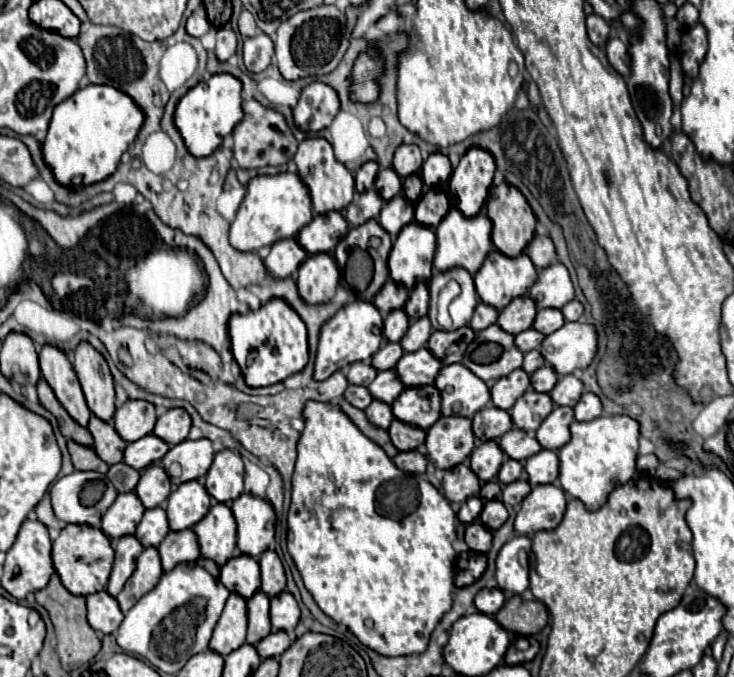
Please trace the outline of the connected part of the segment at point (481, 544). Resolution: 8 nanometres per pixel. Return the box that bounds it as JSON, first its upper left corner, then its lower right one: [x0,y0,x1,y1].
[465,521,491,553]

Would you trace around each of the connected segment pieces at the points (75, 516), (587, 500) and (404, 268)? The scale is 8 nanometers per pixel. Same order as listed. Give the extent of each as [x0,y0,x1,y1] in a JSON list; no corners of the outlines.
[[51,471,117,527],[559,415,639,509],[389,221,435,289]]

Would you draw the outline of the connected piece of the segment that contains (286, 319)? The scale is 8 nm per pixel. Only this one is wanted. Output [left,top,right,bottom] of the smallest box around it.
[229,299,309,387]

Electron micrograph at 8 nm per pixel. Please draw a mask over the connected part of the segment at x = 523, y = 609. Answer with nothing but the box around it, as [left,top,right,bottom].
[495,595,549,635]

